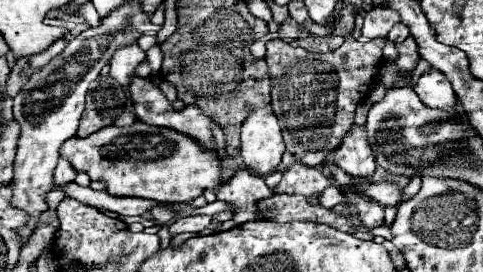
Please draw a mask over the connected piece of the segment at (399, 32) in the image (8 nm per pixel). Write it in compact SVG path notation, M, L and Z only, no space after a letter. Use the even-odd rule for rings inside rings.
M396 24L396 26L390 30L390 34L388 34L388 40L392 40L394 44L400 44L400 42L404 42L408 36L410 36L410 30L408 30L408 26L404 26L404 24Z

